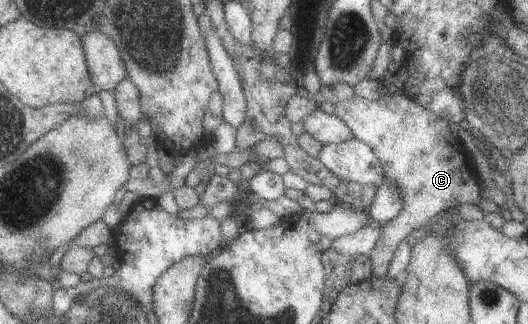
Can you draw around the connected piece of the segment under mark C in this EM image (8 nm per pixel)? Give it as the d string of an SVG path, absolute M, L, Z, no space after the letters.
M355 94L351 99L335 99L332 105L333 115L349 127L352 137L371 148L384 179L397 186L403 202L401 212L382 224L381 236L367 256L372 265L371 278L383 280L397 245L413 230L425 226L435 214L448 208L479 200L477 169L473 168L461 141L452 136L451 126L405 95L366 100Z

